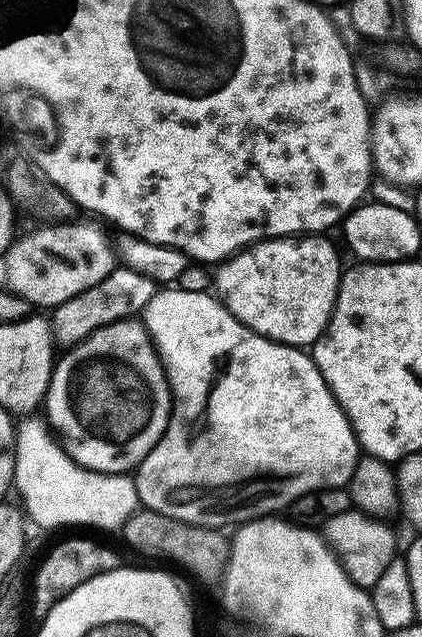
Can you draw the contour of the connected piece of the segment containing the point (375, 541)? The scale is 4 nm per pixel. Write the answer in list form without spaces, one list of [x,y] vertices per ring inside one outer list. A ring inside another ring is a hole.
[[[339,510],[325,517],[326,525],[320,528],[320,535],[335,560],[356,587],[369,590],[376,586],[380,574],[388,567],[388,562],[396,559],[394,552],[394,532],[389,523],[366,516],[357,510]]]

